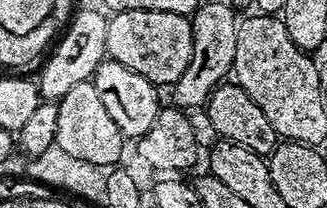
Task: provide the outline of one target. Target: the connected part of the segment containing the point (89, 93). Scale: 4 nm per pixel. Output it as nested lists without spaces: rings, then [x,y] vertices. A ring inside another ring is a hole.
[[[83,81],[74,86],[57,104],[57,123],[54,128],[54,144],[74,155],[85,166],[106,165],[112,167],[124,153],[126,138],[124,132],[110,119],[106,107],[102,104],[102,98],[98,91],[92,86],[91,81]],[[116,161],[116,162],[115,162]]]

